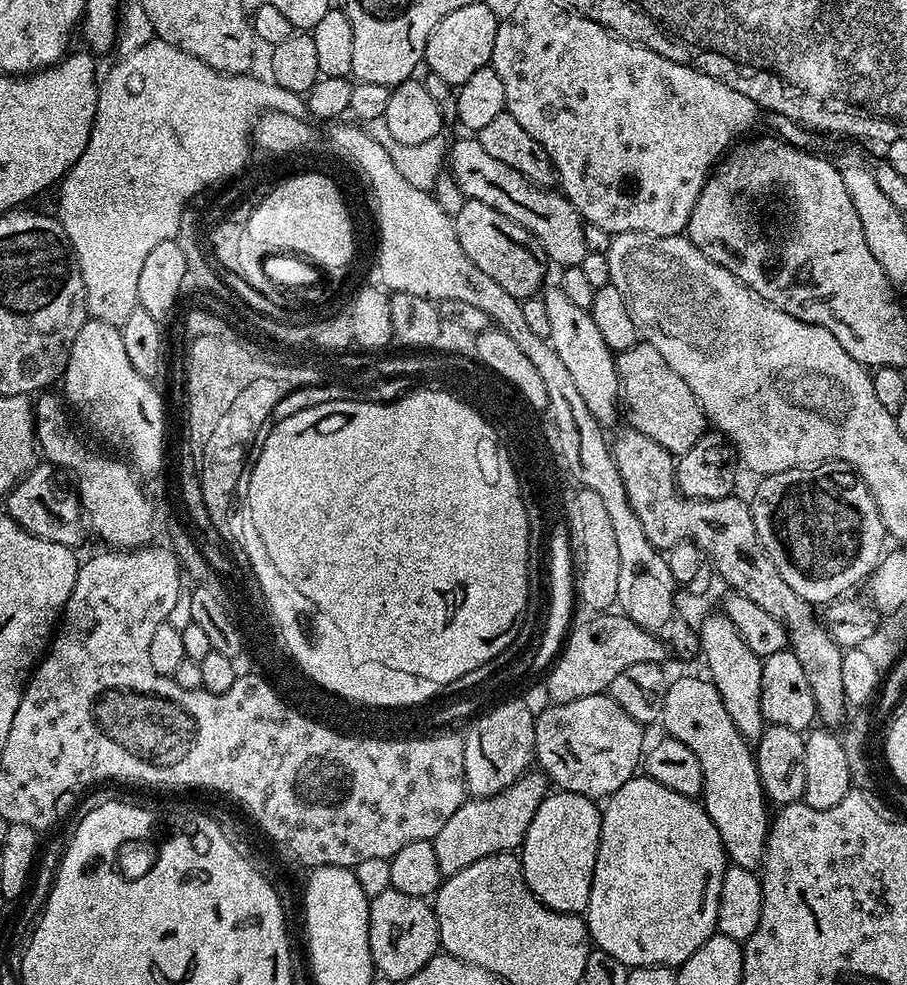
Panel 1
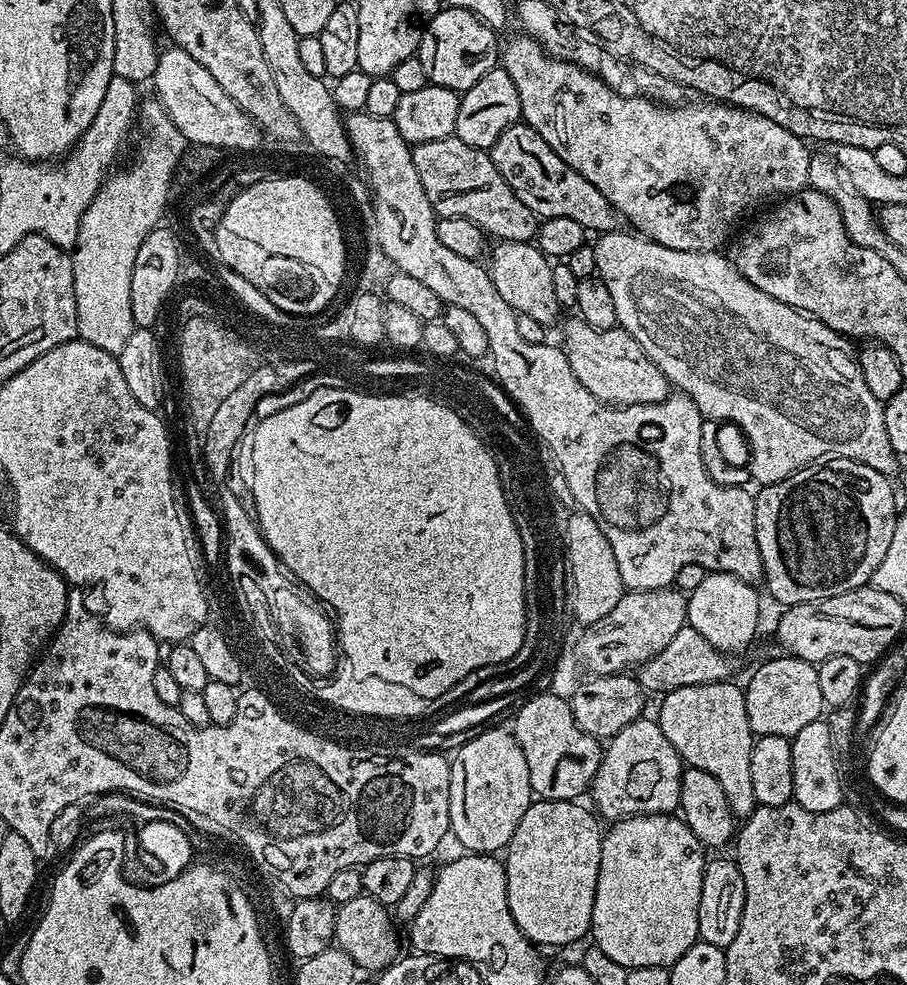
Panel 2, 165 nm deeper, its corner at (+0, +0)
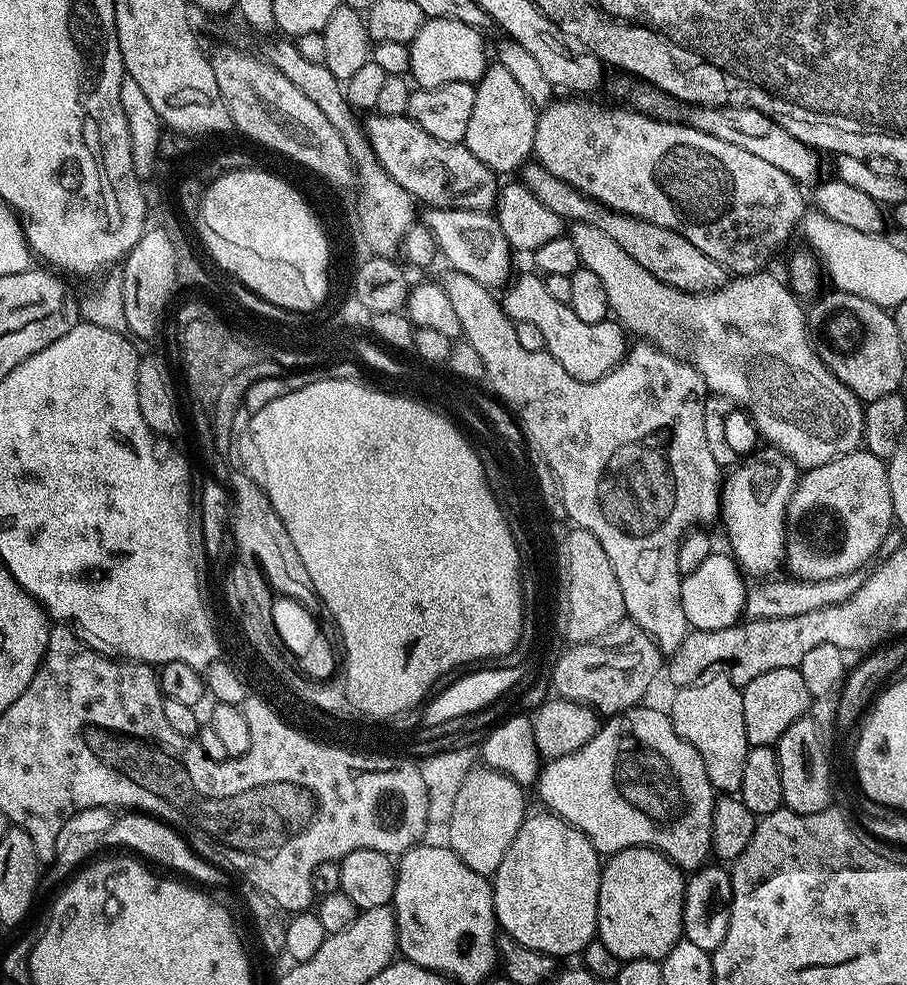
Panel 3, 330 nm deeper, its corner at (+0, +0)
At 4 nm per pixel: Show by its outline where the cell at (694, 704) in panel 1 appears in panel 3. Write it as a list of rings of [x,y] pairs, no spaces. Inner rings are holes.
[[[711,675],[700,684],[676,688],[673,693],[670,715],[674,730],[702,754],[702,766],[706,766],[706,774],[717,793],[739,793],[750,747],[746,738],[746,718],[742,718],[741,689],[725,676]]]

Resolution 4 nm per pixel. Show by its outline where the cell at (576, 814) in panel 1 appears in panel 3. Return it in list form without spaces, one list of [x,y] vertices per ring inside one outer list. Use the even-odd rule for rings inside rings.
[[[540,810],[537,816],[532,816],[532,814],[525,815],[514,842],[510,842],[510,850],[506,850],[506,858],[502,858],[502,866],[498,866],[496,875],[491,881],[492,905],[496,908],[497,925],[522,946],[553,958],[572,956],[575,952],[576,955],[583,953],[585,946],[597,935],[596,915],[598,914],[598,890],[600,889],[601,867],[601,853],[594,850],[592,843],[573,824],[567,824],[561,816],[554,816],[547,810]]]

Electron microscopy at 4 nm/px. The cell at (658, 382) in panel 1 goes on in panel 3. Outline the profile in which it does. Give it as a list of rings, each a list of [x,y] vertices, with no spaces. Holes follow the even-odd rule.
[[[517,275],[507,285],[508,293],[502,296],[505,316],[516,324],[530,322],[538,326],[538,330],[542,330],[546,351],[558,362],[558,366],[562,366],[562,370],[566,370],[566,374],[578,378],[578,382],[594,382],[615,368],[630,347],[629,341],[624,341],[625,329],[612,318],[602,322],[582,322],[569,304],[557,302],[551,296],[539,275],[531,275]]]

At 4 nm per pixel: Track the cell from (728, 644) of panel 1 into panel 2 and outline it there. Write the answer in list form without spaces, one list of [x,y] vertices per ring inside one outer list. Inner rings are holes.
[[[709,571],[703,578],[698,590],[687,593],[687,627],[698,630],[710,646],[725,654],[744,652],[756,636],[760,624],[760,596],[757,589],[733,572]]]

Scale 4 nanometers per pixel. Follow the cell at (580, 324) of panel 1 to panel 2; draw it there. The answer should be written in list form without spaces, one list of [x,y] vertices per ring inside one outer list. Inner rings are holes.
[[[502,240],[495,246],[497,248],[492,252],[492,261],[487,261],[486,267],[498,294],[502,294],[503,300],[516,313],[530,314],[545,326],[552,326],[562,315],[560,303],[554,294],[553,261],[532,242]]]

